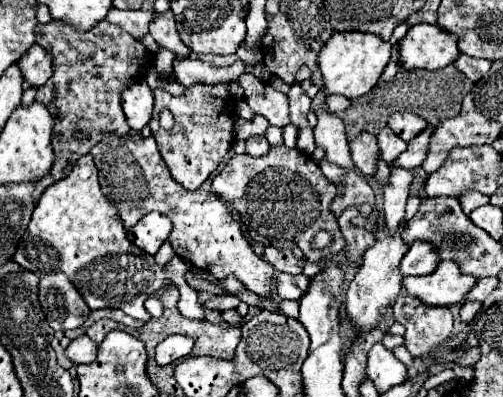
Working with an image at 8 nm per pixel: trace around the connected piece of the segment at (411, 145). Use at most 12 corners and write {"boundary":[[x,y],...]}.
{"boundary":[[432,126],[408,142],[390,168],[400,166],[414,170],[426,158]]}

